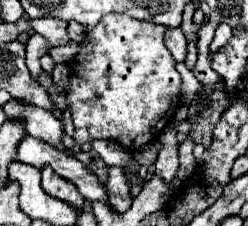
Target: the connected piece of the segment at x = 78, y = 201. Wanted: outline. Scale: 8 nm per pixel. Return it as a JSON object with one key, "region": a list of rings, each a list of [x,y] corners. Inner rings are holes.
{"region":[[[44,167],[42,171],[42,189],[56,197],[56,199],[62,199],[62,201],[68,201],[70,205],[82,209],[84,207],[84,197],[78,193],[76,185],[72,181],[66,181],[62,177],[58,177],[50,167]]]}

